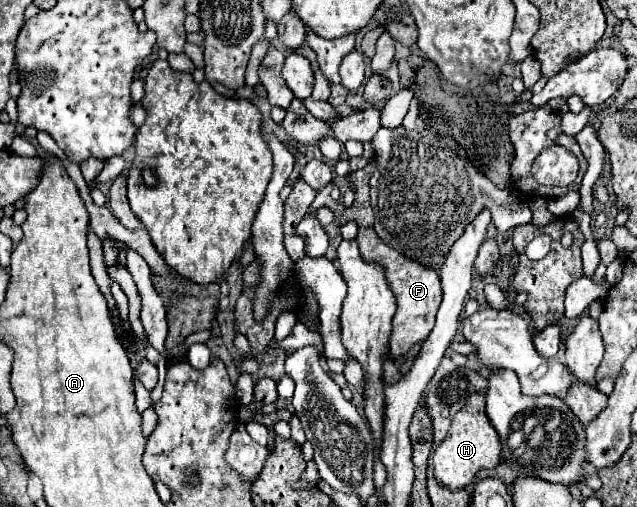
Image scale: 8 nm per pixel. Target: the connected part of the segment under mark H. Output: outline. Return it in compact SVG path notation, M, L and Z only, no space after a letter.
M476 393L468 397L466 405L454 415L448 435L434 451L432 457L434 477L440 485L448 489L462 489L474 479L474 475L480 469L492 469L500 463L500 439L486 415L484 399L486 399L484 393Z

